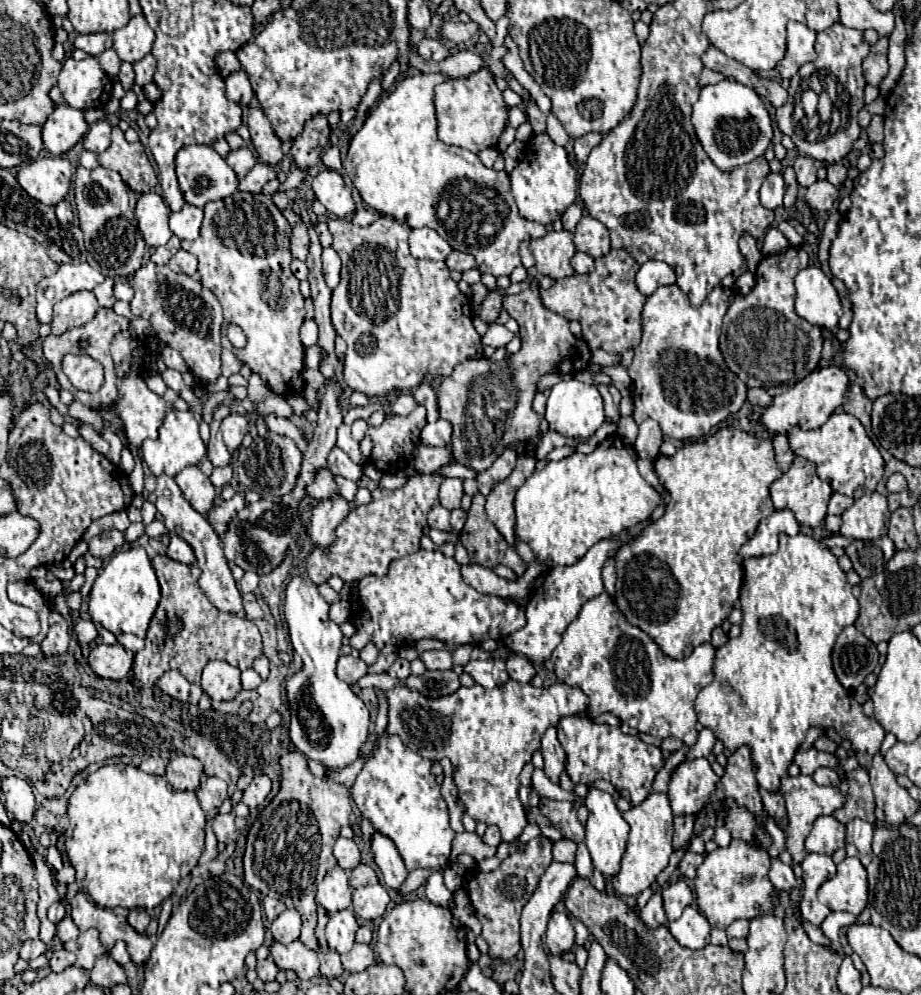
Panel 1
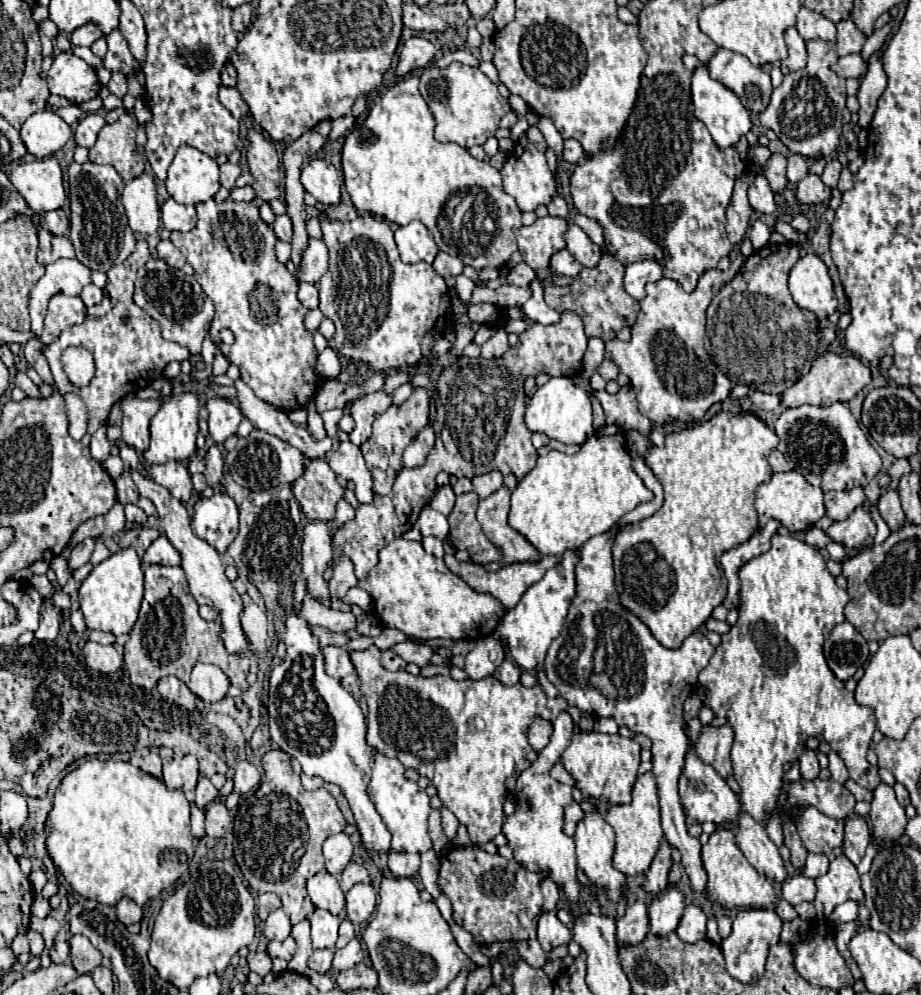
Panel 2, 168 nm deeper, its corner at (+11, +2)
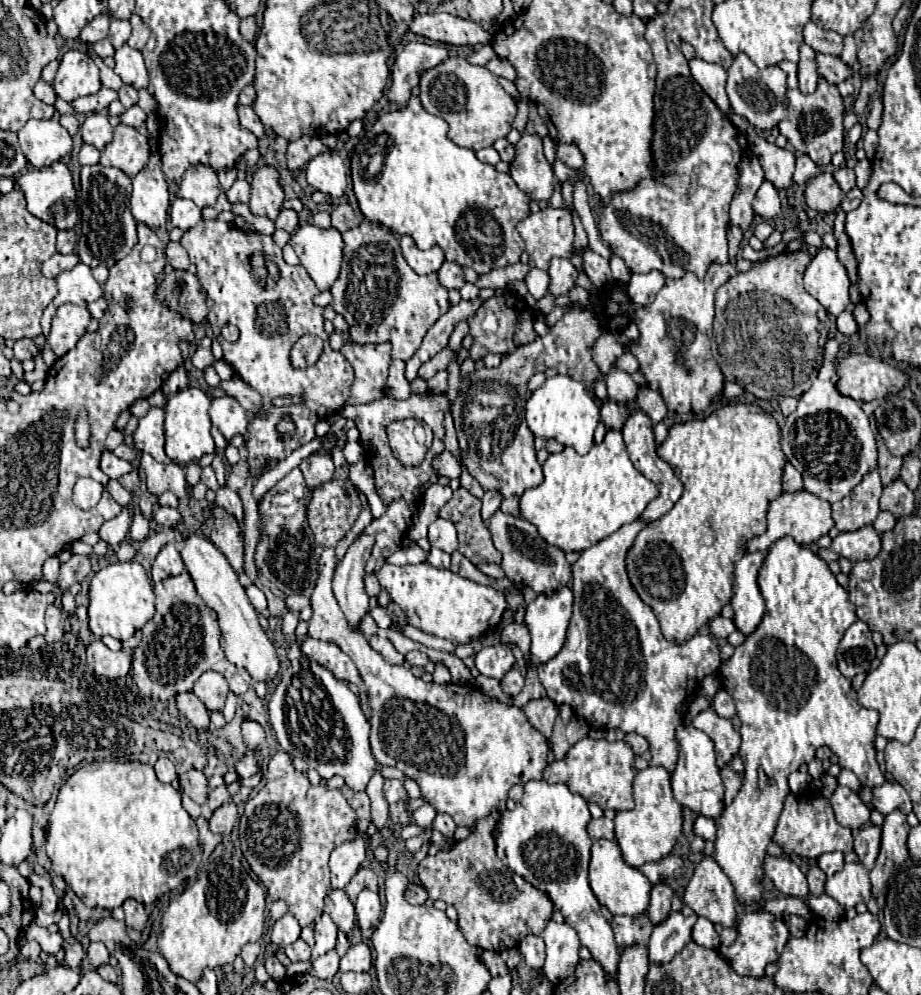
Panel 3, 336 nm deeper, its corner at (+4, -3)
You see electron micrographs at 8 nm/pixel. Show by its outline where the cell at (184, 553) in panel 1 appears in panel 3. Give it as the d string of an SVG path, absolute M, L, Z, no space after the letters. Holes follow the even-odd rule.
M167 544L159 556L155 558L153 562L153 580L159 582L159 580L165 580L169 576L177 576L185 570L183 566L183 560L181 560L181 554L179 550L173 546L173 544Z

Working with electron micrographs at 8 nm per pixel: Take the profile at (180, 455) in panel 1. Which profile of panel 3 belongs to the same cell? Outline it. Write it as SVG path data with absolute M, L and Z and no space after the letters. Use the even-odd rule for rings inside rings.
M183 388L177 394L169 396L165 404L165 452L177 464L189 464L199 460L203 454L213 454L215 444L211 436L209 410L211 398L199 388Z

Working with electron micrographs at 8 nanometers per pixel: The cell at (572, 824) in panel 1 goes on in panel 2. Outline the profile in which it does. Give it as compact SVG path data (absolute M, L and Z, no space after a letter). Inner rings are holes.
M572 801L570 805L566 805L564 809L564 833L568 837L574 835L574 829L576 829L576 823L584 817L584 811L580 809L580 805L576 801Z

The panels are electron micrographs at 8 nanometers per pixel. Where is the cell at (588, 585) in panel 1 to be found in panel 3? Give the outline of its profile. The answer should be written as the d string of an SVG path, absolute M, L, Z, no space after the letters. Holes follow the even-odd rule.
M561 588L553 596L539 594L525 608L525 624L531 632L531 660L535 666L549 662L565 644L565 634L571 618L573 592Z

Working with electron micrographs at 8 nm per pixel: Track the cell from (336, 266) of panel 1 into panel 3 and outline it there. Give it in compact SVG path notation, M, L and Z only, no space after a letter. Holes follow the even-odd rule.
M303 224L291 236L289 244L297 252L301 264L315 280L319 290L329 290L339 278L343 260L343 238L335 228L317 228Z

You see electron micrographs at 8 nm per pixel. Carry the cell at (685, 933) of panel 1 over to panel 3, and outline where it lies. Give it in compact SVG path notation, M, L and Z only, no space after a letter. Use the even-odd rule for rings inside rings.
M707 918L697 920L697 924L693 928L693 940L705 948L713 948L713 950L719 948L719 934L715 932L713 922L709 922Z

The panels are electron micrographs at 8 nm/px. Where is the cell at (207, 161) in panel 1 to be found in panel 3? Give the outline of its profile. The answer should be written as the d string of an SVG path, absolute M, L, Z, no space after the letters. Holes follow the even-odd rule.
M197 164L189 168L179 184L177 196L193 200L199 208L213 206L217 196L221 194L221 186L217 180L217 172L205 164Z

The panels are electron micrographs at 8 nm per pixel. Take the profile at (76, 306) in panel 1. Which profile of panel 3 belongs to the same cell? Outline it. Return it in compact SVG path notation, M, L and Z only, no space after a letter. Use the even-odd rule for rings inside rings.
M75 304L59 306L57 314L53 316L47 346L61 358L81 340L89 320L91 320L91 314L83 306L75 306Z

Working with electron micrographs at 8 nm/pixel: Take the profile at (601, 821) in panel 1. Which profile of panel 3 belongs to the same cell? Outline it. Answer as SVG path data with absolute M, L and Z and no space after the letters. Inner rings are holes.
M593 840L589 884L591 884L591 890L593 890L595 898L599 900L599 904L605 906L613 916L619 914L619 916L631 916L631 918L637 918L647 910L649 894L653 888L653 884L649 882L649 878L645 874L641 874L637 868L631 868L629 864L625 864L617 842L611 842L611 840Z

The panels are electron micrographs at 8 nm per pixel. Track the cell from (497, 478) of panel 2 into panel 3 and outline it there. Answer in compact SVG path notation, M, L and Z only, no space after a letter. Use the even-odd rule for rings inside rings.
M497 490L485 492L485 496L483 496L483 508L481 508L481 516L483 516L485 522L499 510L501 500L503 500L503 496L501 496Z

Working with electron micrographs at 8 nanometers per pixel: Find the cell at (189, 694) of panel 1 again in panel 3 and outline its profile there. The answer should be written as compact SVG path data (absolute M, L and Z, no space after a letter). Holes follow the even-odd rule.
M193 692L177 694L177 708L197 730L209 728L209 712Z

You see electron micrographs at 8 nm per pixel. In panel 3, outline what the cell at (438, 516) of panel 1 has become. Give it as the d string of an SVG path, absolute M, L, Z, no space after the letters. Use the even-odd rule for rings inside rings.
M437 518L435 522L429 524L429 542L431 546L451 554L457 550L457 532L455 526L445 520L445 518Z

